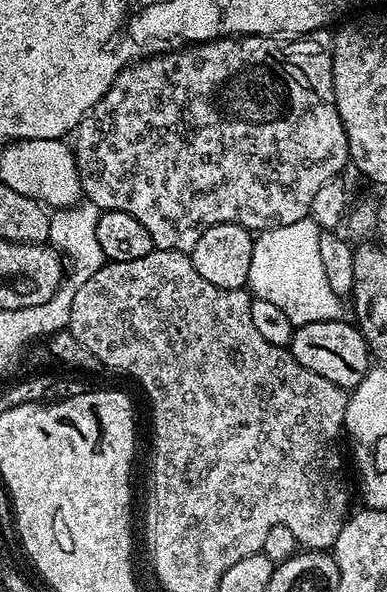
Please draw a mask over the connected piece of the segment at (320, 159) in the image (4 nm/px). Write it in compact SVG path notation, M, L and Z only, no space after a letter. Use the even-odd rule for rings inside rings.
M223 36L219 40L206 40L204 44L195 44L186 46L180 50L174 50L164 53L160 56L151 56L144 60L138 60L132 66L124 68L115 78L115 82L111 82L111 86L107 90L107 94L103 94L103 98L99 98L99 102L95 102L95 106L85 117L82 118L80 124L75 129L75 137L77 141L72 141L71 147L77 157L77 171L81 173L81 191L84 199L88 203L99 206L102 212L126 212L131 214L131 218L139 218L139 222L143 222L143 226L147 226L147 234L151 234L154 249L162 248L163 250L171 250L172 252L192 253L195 242L199 242L199 238L203 238L203 234L207 234L207 230L211 230L211 226L219 226L220 224L238 224L244 228L252 230L254 233L260 234L267 228L278 228L279 226L291 226L291 222L299 222L309 216L311 210L311 202L315 198L315 194L323 186L323 182L328 180L336 180L342 175L345 164L350 163L349 147L347 146L347 134L343 130L343 118L339 118L339 110L337 109L337 99L333 93L333 54L328 47L325 48L319 41L313 40L317 38L278 38L277 36Z

